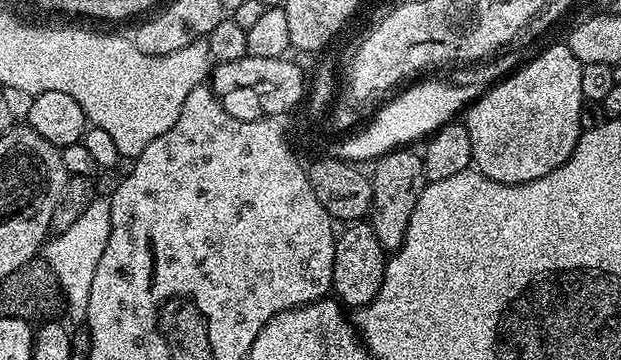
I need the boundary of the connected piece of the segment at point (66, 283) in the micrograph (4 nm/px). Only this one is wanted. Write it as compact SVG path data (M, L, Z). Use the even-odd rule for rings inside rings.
M95 202L88 206L88 210L84 210L84 214L75 224L68 226L68 230L57 233L45 245L44 259L52 270L52 274L56 274L58 288L64 297L65 311L67 308L71 318L78 320L78 322L86 319L88 294L92 294L92 278L96 274L96 262L100 262L100 254L104 254L104 246L108 246L109 233L109 203Z

